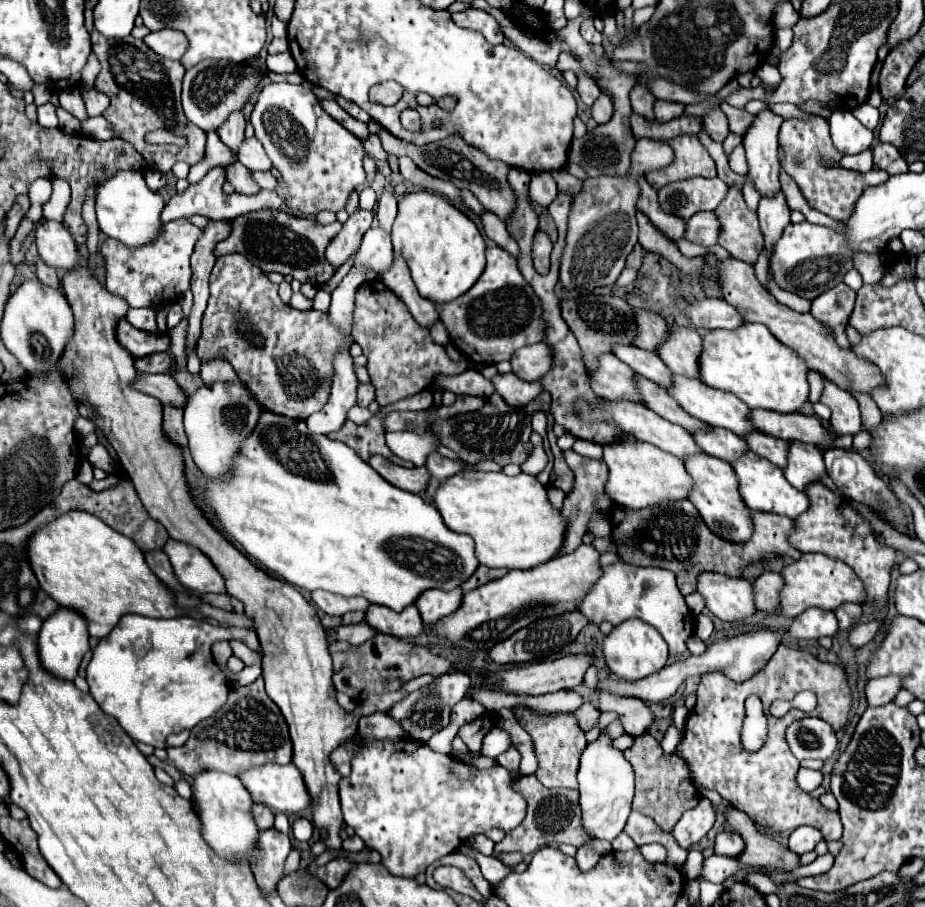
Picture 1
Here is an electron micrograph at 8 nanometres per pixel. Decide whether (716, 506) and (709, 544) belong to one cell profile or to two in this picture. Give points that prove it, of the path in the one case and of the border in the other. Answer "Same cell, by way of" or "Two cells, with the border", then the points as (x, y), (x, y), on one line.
Two cells, with the border (689, 499), (700, 513), (706, 526), (718, 538), (722, 538), (722, 540), (732, 544), (745, 544), (751, 540), (754, 533), (751, 511)

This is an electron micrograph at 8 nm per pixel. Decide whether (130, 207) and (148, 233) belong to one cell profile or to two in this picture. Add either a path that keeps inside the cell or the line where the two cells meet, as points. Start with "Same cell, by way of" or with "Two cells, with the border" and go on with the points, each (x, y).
Same cell, by way of (140, 220)

